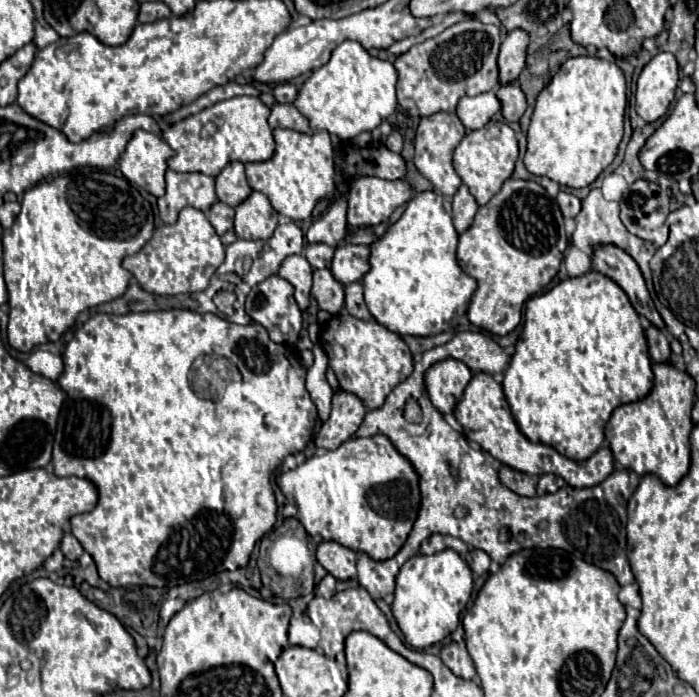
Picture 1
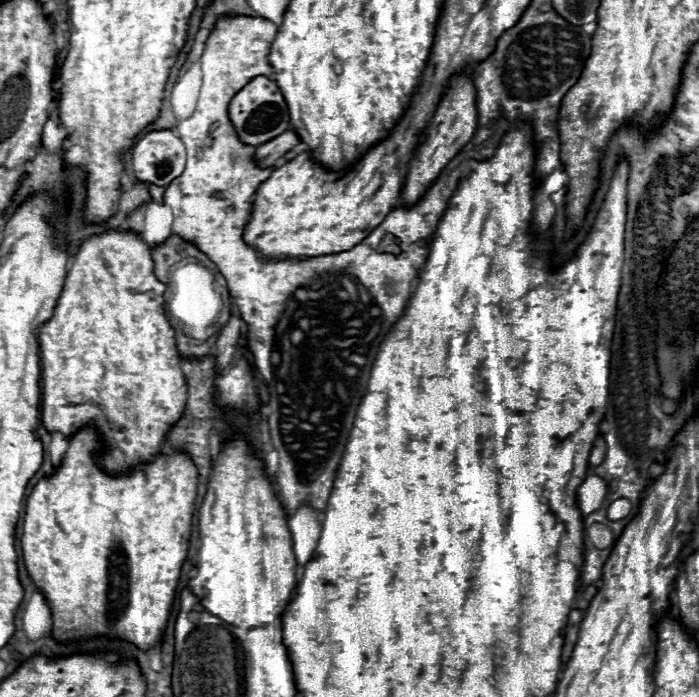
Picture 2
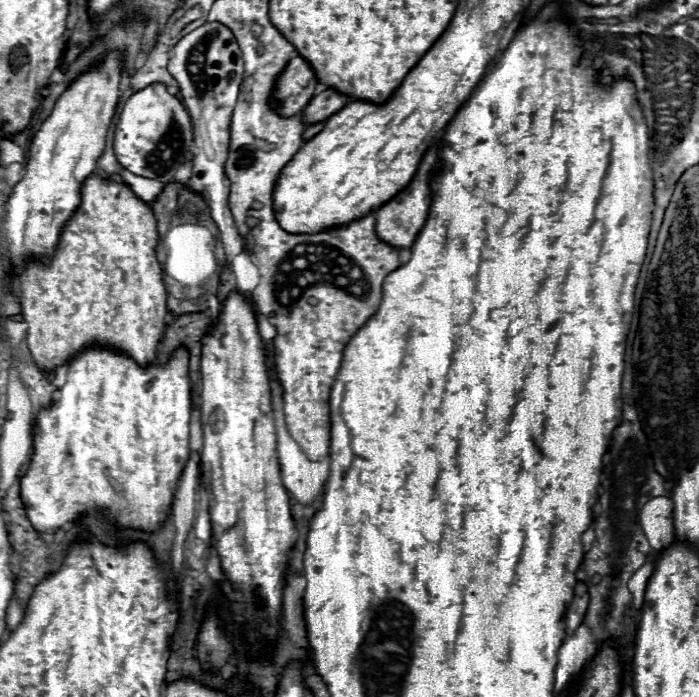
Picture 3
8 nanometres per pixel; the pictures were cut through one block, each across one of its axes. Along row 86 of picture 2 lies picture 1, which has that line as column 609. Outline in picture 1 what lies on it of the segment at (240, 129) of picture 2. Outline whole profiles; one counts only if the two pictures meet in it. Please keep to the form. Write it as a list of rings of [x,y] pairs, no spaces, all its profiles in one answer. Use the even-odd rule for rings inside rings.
[[[600,244],[592,252],[592,270],[614,280],[630,298],[634,310],[644,316],[650,324],[664,328],[660,314],[654,308],[654,302],[646,290],[642,272],[632,256],[628,256],[622,248],[612,244]]]

